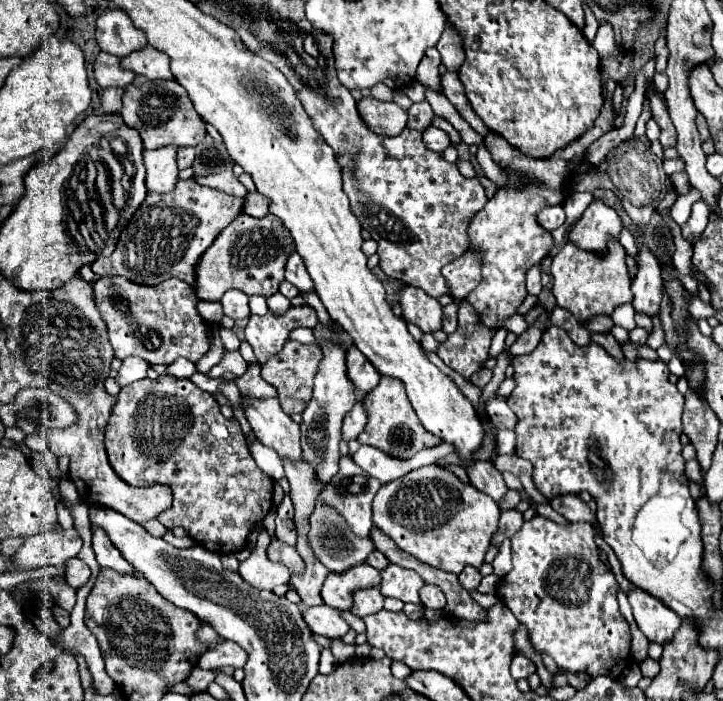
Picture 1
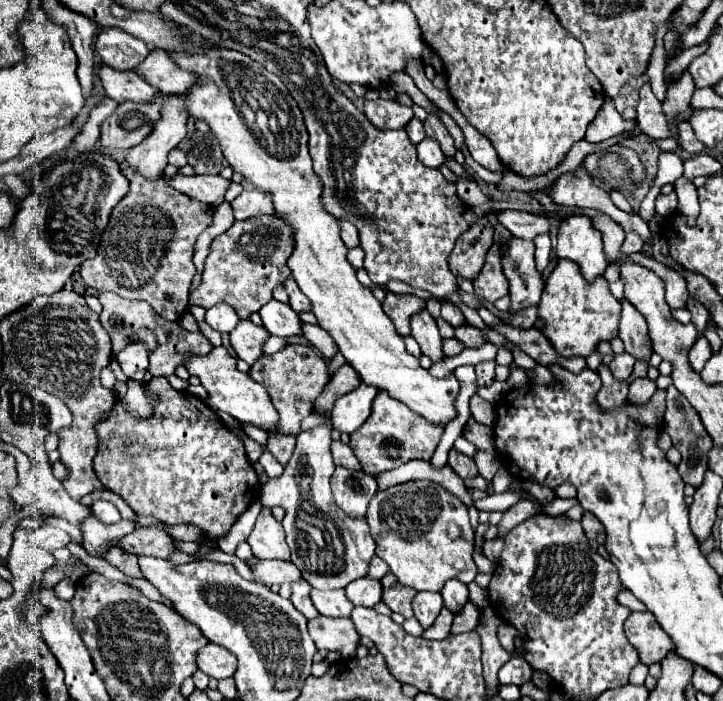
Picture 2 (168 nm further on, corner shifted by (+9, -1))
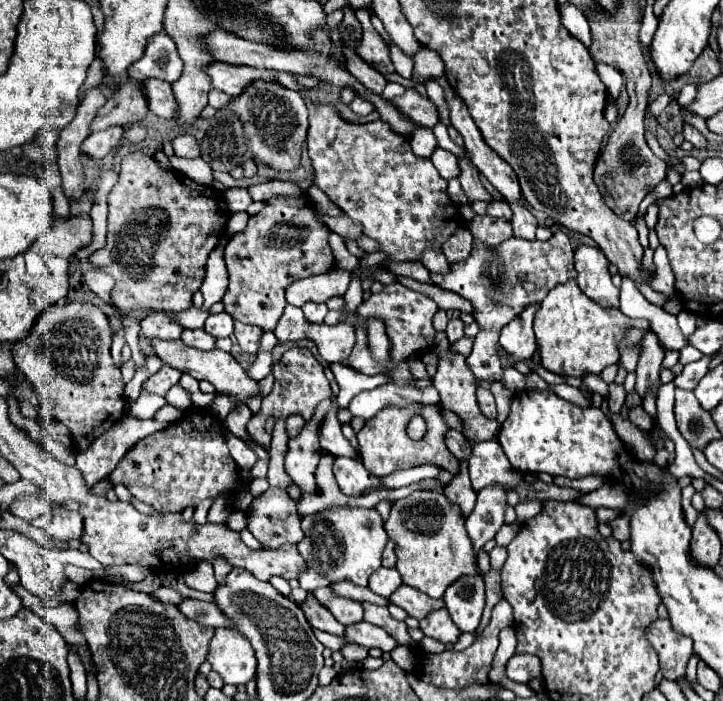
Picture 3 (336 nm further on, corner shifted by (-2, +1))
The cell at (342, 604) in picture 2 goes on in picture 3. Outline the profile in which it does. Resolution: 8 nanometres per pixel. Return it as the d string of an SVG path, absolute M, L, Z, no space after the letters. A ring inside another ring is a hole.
M331 586L319 588L313 592L317 600L329 608L329 612L341 622L341 624L351 624L363 620L363 604L357 600L349 600L343 596L337 596Z

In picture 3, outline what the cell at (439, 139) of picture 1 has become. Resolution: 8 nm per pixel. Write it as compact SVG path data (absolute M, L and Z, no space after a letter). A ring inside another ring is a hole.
M435 148L435 152L431 154L431 162L433 162L433 166L437 168L437 172L439 172L443 178L447 178L447 180L459 174L457 158L455 158L451 152L443 150L443 148Z

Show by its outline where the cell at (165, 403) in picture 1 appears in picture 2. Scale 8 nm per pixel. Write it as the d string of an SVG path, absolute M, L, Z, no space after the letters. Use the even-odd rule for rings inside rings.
M152 378L148 388L158 394L158 400L152 400L154 418L132 418L118 400L108 418L96 426L100 446L94 472L102 486L116 492L138 516L152 516L162 524L194 524L218 540L260 494L244 444L220 424L212 408L174 390L166 378Z

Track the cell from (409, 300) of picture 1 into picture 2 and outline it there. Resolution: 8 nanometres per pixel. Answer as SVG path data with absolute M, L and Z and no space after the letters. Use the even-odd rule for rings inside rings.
M424 310L416 314L410 324L412 324L412 338L420 344L422 354L428 356L432 362L444 360L446 356L442 352L442 336L436 328L436 320Z

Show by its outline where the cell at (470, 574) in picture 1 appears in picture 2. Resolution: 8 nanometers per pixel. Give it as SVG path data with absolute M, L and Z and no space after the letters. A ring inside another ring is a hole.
M448 580L440 594L444 598L444 606L452 614L460 614L464 604L468 602L468 586L464 582L460 582L460 580Z

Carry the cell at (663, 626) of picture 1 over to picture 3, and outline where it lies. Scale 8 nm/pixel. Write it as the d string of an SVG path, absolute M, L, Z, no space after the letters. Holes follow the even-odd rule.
M661 618L651 622L651 626L645 628L645 636L659 654L663 676L667 680L677 680L679 676L683 676L687 662L693 654L691 638L677 634L671 628L669 620L661 620Z

